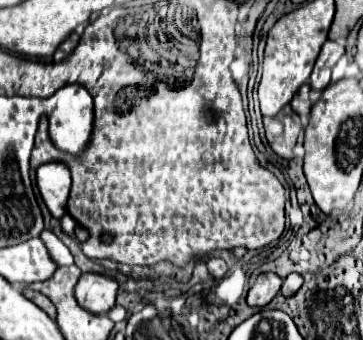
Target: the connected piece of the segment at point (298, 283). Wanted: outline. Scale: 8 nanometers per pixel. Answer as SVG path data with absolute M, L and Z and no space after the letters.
M290 273L290 275L284 279L284 285L282 285L280 293L282 293L284 297L292 297L300 287L302 287L302 275L300 275L300 273Z

